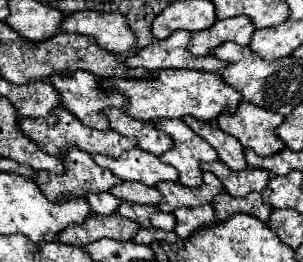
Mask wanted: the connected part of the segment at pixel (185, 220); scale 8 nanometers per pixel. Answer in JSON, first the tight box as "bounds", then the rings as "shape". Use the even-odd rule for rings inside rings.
{"bounds":[175,204,215,240],"shape":[[[203,204],[197,208],[179,208],[175,212],[177,218],[177,226],[175,226],[175,234],[181,236],[183,240],[191,238],[197,230],[203,230],[207,226],[213,226],[215,220],[215,210],[211,204]]]}

